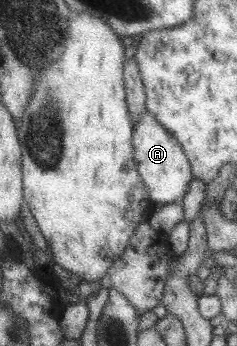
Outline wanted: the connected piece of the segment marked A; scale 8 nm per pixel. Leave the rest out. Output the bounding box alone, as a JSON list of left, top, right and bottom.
[132,110,193,205]

